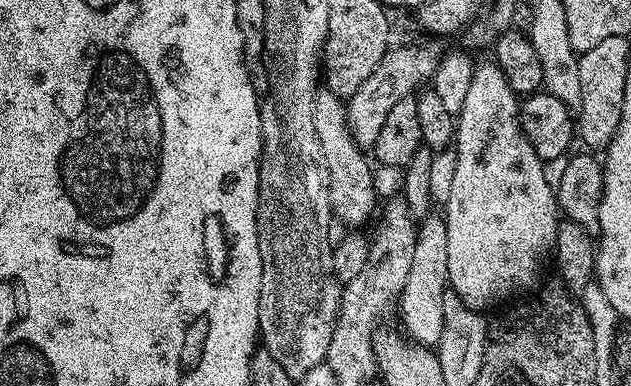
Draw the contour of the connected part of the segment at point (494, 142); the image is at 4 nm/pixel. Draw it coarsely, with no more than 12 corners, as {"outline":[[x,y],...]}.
{"outline":[[473,66],[442,209],[451,294],[536,283],[562,216],[500,67]]}

